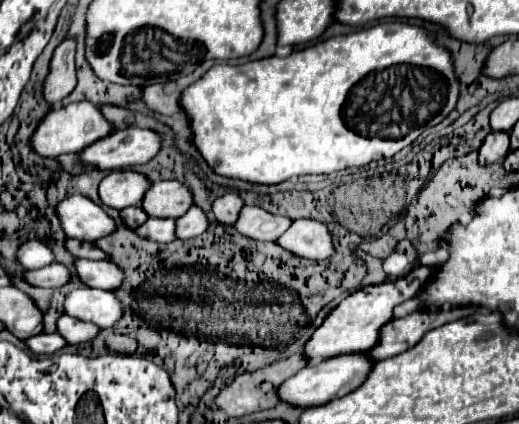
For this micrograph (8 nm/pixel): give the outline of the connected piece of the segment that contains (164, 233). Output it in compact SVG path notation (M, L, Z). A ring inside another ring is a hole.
M147 219L137 233L141 237L147 237L151 241L159 241L159 243L171 243L175 241L175 221L171 219Z

